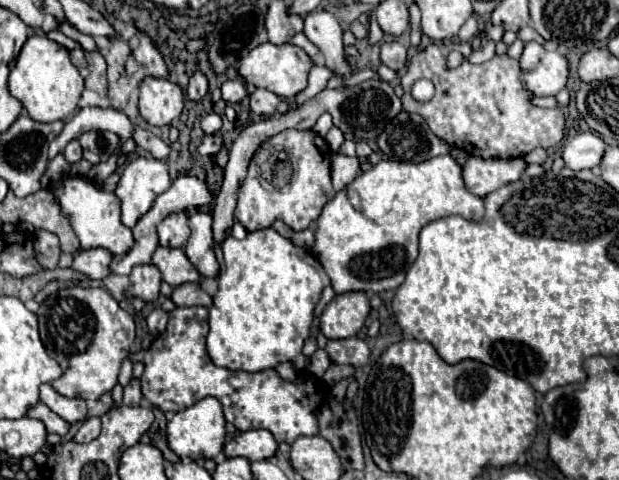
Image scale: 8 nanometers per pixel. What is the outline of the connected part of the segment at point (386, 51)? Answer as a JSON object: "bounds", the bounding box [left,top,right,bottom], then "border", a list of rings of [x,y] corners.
{"bounds":[381,42,407,72],"border":[[[385,42],[381,46],[381,62],[395,72],[403,70],[407,64],[407,48],[399,42]]]}

